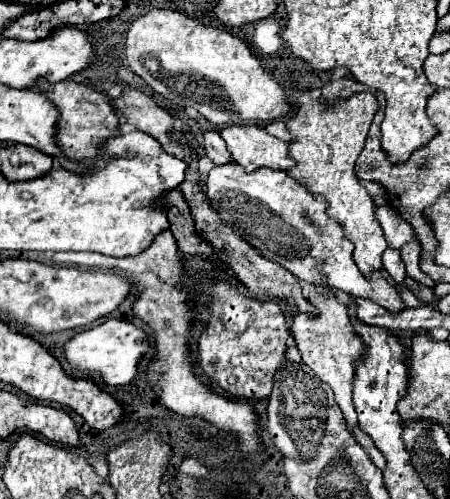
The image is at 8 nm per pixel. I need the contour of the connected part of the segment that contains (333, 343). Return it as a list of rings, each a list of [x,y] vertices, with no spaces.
[[[312,289],[308,295],[308,301],[320,311],[318,317],[310,319],[304,313],[294,315],[294,325],[292,325],[292,335],[296,339],[298,351],[302,355],[302,361],[324,381],[332,387],[334,391],[334,401],[340,407],[340,411],[346,417],[348,429],[358,427],[354,405],[352,405],[352,377],[354,377],[354,367],[356,361],[362,355],[362,341],[360,337],[354,337],[348,309],[342,305],[332,291],[326,289]]]

